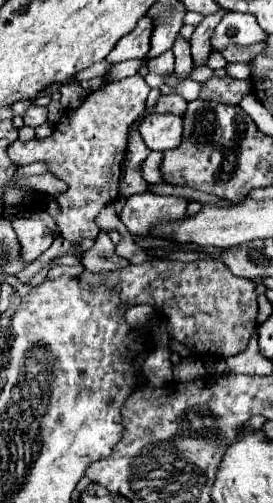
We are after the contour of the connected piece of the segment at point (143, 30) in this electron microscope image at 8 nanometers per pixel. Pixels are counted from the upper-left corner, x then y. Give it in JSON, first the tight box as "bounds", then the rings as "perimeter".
{"bounds":[108,16,152,64],"perimeter":[[[146,16],[140,18],[136,28],[128,32],[124,38],[120,38],[120,42],[116,42],[116,46],[108,54],[108,62],[118,64],[130,58],[140,58],[140,60],[146,58],[150,50],[150,32],[152,32],[152,22]]]}

